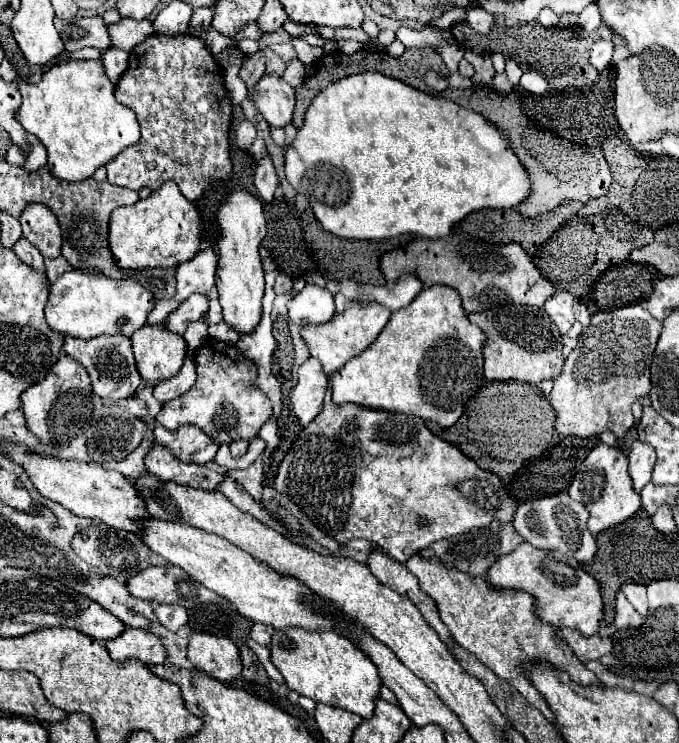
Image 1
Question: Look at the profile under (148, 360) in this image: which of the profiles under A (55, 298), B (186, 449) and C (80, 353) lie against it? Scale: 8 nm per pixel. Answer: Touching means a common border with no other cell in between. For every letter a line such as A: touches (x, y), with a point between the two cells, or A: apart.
A: touches (137, 329)
B: apart
C: touches (135, 360)

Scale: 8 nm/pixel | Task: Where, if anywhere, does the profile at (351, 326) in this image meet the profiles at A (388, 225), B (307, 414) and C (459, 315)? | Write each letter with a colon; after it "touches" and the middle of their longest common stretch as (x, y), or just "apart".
A: apart
B: touches (321, 365)
C: touches (365, 348)

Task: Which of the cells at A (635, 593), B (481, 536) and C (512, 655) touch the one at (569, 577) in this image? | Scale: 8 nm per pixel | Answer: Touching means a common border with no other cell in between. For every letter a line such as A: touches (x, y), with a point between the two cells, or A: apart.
A: apart
B: touches (502, 555)
C: touches (525, 591)

